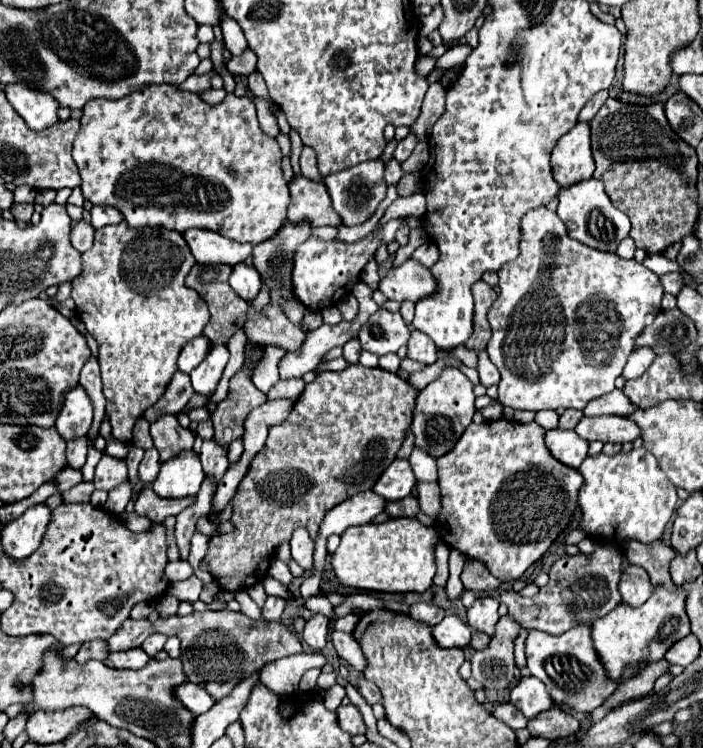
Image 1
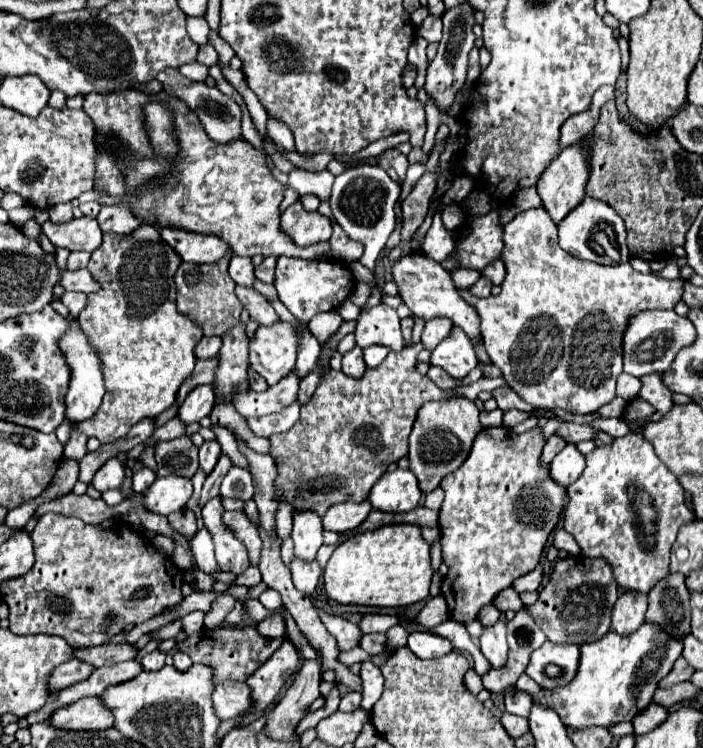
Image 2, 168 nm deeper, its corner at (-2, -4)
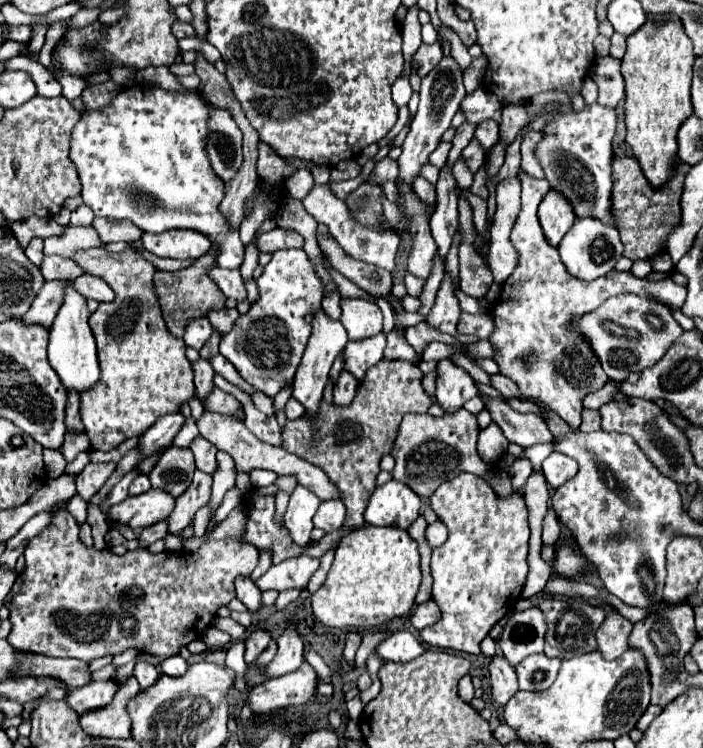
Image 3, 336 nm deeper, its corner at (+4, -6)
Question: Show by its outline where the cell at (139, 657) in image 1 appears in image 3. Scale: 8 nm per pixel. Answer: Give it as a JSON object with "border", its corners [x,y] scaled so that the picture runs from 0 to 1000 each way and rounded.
{"border":[[[149,908],[149,910],[129,910],[124,916],[98,921],[90,937],[104,948],[104,951],[127,951],[127,948],[141,948],[158,940],[161,926],[166,924],[166,910],[164,908]]]}

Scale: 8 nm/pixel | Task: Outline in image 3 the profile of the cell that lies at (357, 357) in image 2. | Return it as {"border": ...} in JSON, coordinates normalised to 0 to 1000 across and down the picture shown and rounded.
{"border":[[[488,493],[485,501],[482,501],[482,507],[479,507],[479,512],[477,512],[477,520],[474,520],[474,528],[477,528],[474,536],[482,539],[482,541],[499,539],[499,533],[508,525],[508,515],[511,515],[511,509],[505,507],[505,501],[499,496]]]}

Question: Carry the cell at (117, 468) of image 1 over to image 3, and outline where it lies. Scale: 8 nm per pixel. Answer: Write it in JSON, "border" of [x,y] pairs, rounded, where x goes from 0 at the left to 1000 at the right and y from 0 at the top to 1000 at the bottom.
{"border":[[[127,619],[112,635],[110,635],[110,659],[124,670],[129,667],[158,638],[164,630],[164,619]]]}

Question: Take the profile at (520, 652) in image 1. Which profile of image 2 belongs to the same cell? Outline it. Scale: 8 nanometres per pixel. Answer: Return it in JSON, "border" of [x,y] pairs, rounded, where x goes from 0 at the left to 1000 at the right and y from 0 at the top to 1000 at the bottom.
{"border":[[[917,830],[900,849],[881,852],[875,844],[866,844],[846,860],[826,865],[821,905],[809,916],[792,921],[767,918],[750,902],[741,902],[733,913],[735,924],[755,929],[758,940],[770,940],[798,959],[801,969],[826,977],[838,972],[869,972],[883,964],[898,964],[909,956],[926,937],[929,926],[943,905],[954,897],[960,881],[969,876],[972,857],[960,857],[940,836]]]}

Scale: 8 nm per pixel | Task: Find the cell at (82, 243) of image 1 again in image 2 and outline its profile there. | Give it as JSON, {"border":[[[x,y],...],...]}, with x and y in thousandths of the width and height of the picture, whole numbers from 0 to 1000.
{"border":[[[110,336],[110,338],[98,341],[95,360],[115,360],[115,357],[124,357],[124,352],[127,352],[127,338],[124,336]]]}

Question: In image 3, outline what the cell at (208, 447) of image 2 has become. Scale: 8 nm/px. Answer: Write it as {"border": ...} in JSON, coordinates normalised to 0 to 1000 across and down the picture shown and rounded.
{"border":[[[283,627],[277,630],[272,648],[266,651],[266,656],[260,662],[252,664],[249,680],[238,691],[240,713],[255,713],[257,707],[263,707],[275,697],[280,680],[294,675],[294,670],[300,664],[300,643],[303,643],[300,635],[294,635]]]}

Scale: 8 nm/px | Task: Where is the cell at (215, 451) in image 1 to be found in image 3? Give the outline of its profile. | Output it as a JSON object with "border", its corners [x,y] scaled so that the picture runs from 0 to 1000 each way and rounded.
{"border":[[[337,771],[334,774],[334,790],[337,801],[343,801],[354,817],[366,817],[371,811],[371,790],[354,771]]]}

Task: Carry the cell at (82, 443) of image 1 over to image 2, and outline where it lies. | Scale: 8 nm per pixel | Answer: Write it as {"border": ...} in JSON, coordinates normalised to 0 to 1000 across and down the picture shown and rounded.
{"border":[[[101,574],[101,584],[98,584],[95,595],[92,595],[92,611],[115,616],[121,611],[121,606],[124,606],[121,595],[124,595],[124,584],[115,576]]]}

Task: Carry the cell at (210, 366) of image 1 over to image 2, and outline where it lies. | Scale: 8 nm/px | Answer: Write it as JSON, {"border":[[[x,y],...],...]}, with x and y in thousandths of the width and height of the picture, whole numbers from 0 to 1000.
{"border":[[[283,515],[280,520],[275,520],[266,533],[257,539],[255,549],[252,549],[252,557],[269,568],[269,566],[277,566],[277,563],[286,563],[289,557],[294,557],[303,547],[303,517],[300,515]]]}

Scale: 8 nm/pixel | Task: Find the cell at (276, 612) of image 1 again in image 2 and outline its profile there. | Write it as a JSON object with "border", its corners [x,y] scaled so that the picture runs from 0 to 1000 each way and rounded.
{"border":[[[385,822],[377,830],[371,830],[366,836],[366,844],[371,846],[371,852],[377,854],[391,854],[391,852],[403,852],[405,846],[405,830],[400,822]]]}

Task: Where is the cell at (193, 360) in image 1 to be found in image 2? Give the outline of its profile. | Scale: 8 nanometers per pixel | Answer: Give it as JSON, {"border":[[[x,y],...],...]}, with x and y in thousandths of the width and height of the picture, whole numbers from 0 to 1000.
{"border":[[[286,451],[280,459],[280,480],[297,480],[306,477],[314,467],[314,451]]]}

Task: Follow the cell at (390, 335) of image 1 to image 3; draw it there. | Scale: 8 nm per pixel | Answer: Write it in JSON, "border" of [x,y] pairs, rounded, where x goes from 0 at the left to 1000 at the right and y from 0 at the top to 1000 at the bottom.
{"border":[[[485,400],[485,432],[499,456],[514,456],[545,443],[542,413],[522,400]]]}

